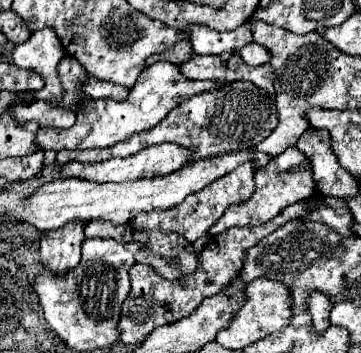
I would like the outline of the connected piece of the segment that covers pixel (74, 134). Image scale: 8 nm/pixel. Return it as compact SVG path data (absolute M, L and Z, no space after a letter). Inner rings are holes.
M158 61L146 67L138 79L138 83L130 89L130 95L124 101L114 99L92 99L84 109L78 111L76 125L70 129L50 129L40 127L36 133L36 145L42 151L62 151L62 149L94 149L94 147L112 147L118 141L128 139L134 133L148 131L156 127L180 101L204 93L214 91L218 85L214 81L188 81L182 77L178 65L168 61Z

